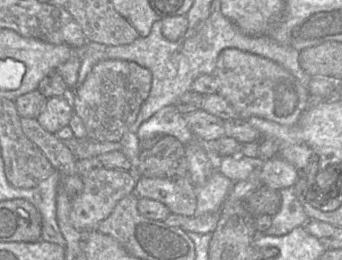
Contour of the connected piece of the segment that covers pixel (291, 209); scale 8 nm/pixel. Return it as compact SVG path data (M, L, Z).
M294 188L281 189L281 207L279 212L273 216L272 224L265 232L256 231L254 239L266 236L283 236L291 232L294 228L304 226L308 222L308 217L295 195Z

